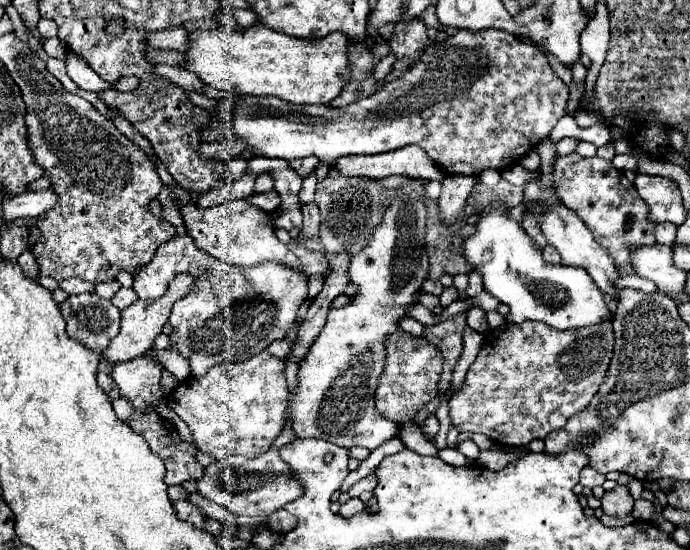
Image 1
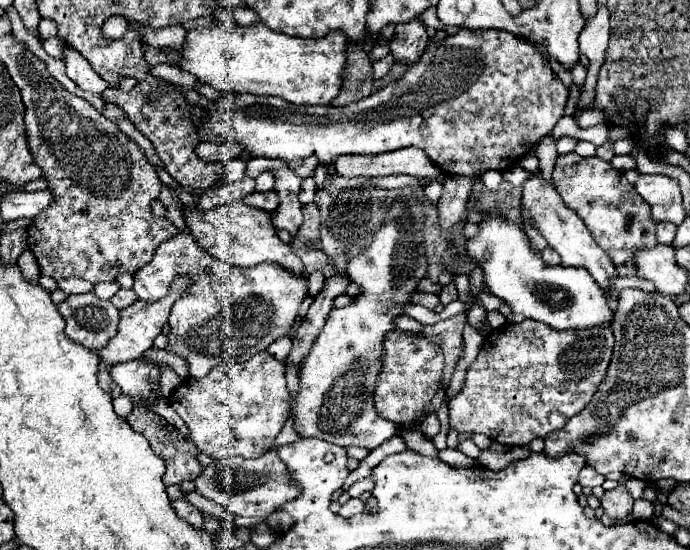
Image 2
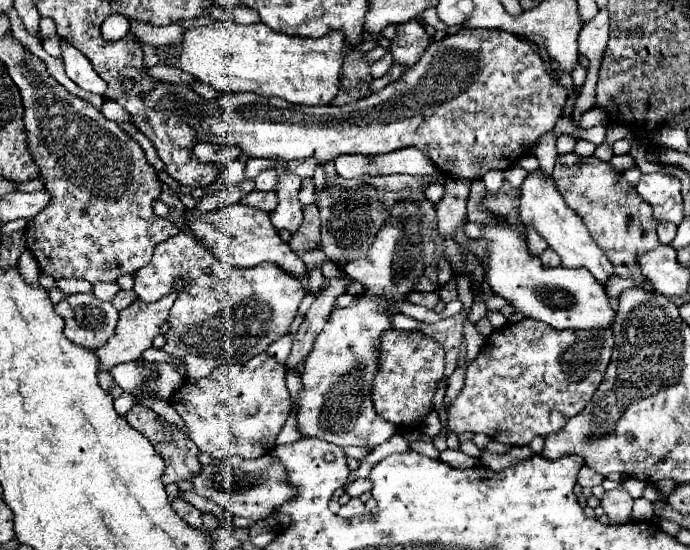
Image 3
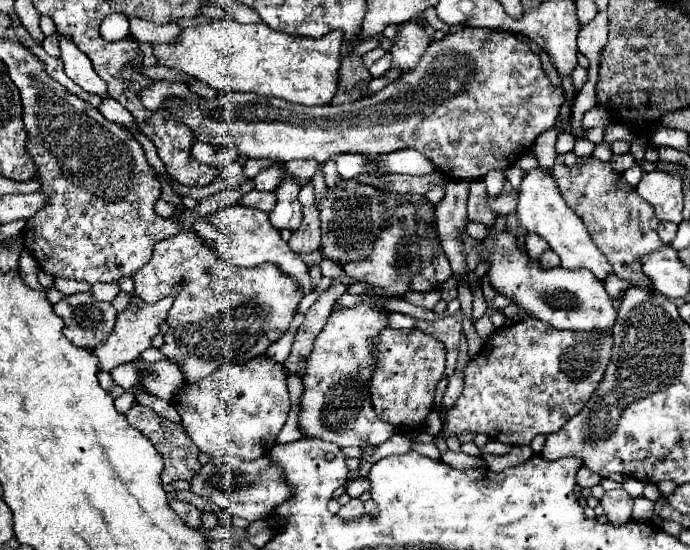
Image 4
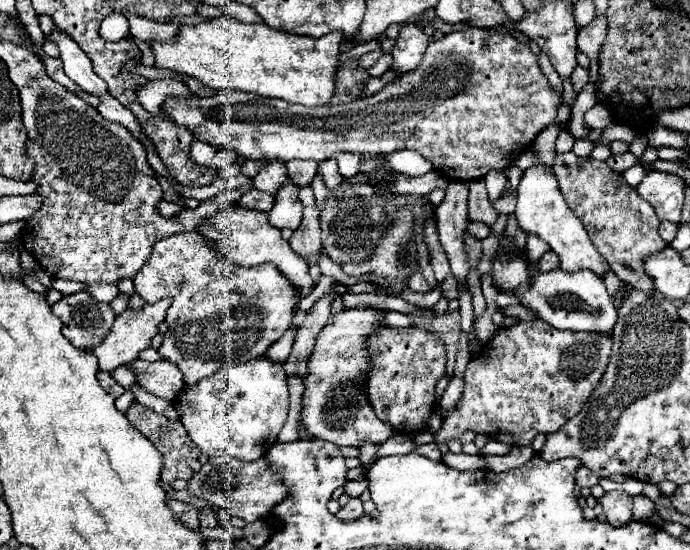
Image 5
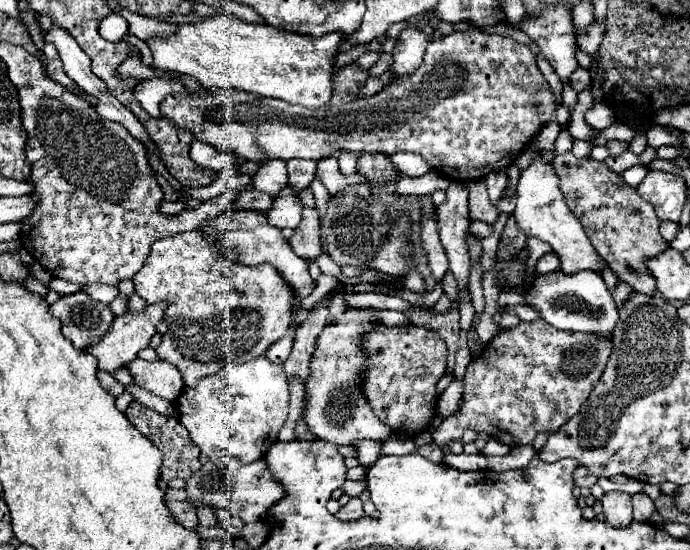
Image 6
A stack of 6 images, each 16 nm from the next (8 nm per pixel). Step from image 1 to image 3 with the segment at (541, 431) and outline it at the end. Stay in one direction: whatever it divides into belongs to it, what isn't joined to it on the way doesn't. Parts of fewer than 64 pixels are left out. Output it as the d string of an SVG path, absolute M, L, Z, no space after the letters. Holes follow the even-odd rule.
M536 320L496 328L486 338L478 358L466 368L464 388L448 408L448 432L482 432L508 446L526 446L536 436L558 432L596 392L610 362L612 346L614 336L600 336L600 330L554 330Z

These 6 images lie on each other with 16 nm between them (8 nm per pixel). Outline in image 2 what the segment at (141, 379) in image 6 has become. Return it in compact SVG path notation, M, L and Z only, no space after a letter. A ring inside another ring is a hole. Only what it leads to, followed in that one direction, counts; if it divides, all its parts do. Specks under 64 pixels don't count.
M160 366L160 392L164 392L164 398L168 398L168 392L180 384L180 378L166 366Z

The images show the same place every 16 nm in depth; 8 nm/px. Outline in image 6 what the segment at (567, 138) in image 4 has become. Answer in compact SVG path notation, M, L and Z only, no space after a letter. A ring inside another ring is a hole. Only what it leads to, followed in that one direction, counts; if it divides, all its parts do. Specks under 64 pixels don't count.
M564 128L564 130L560 130L560 134L558 134L558 138L556 138L556 154L564 154L564 152L568 152L568 150L572 150L572 144L574 144L574 138L570 136L570 132Z

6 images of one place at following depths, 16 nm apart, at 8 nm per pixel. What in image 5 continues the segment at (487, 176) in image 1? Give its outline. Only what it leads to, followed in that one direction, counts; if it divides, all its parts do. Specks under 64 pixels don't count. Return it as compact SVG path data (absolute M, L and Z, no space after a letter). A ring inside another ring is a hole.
M502 170L498 172L488 172L488 176L484 176L484 182L486 182L486 188L488 188L488 196L492 200L496 200L502 190L504 190L504 184L506 184L506 176Z

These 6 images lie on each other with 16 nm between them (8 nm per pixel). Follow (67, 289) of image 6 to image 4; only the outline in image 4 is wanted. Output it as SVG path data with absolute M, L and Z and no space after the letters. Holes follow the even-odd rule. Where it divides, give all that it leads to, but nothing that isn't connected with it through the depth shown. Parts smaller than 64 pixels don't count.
M56 280L54 288L58 288L62 294L76 294L76 292L90 292L90 284L82 280Z

